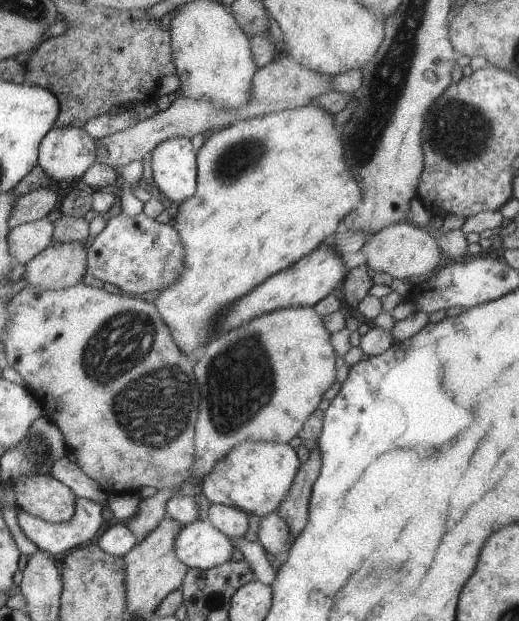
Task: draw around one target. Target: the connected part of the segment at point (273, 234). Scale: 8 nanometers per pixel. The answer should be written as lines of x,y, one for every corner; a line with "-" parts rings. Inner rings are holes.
307,105
295,108
295,110
283,110
283,112
268,114
261,118
240,120
228,127
210,132
206,136
205,142
197,153
198,176
195,194
178,206
178,211
173,214
174,219
172,219
177,232
179,232
181,244
185,248
185,270
179,274
179,280
175,284
170,284
159,294
156,293
157,298
155,298
155,306
159,308
159,314
169,328
173,342
181,348
181,352
191,354
199,346
207,344
213,336
215,318
227,307
227,304
239,301
245,294
248,295
255,286
264,284
265,280
273,274
277,274
288,266
293,266
303,256
307,256
309,252
319,248
321,243
328,242
332,236
336,235
339,222
351,210
357,210
357,206
361,202
361,188
345,164
341,127
341,125
335,124
333,114
327,114
325,110
321,110
315,105

